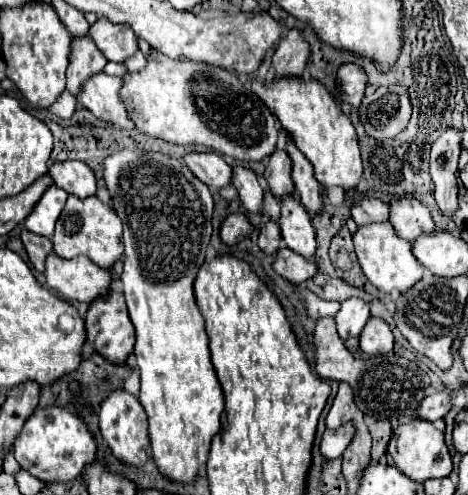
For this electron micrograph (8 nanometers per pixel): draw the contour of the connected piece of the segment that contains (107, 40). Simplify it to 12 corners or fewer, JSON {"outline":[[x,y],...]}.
{"outline":[[99,17],[89,35],[109,61],[137,51],[129,25]]}

